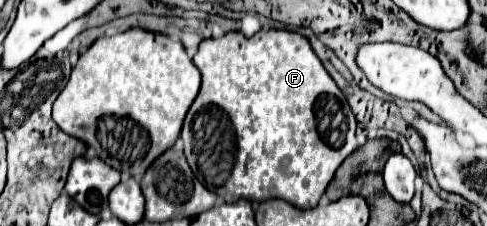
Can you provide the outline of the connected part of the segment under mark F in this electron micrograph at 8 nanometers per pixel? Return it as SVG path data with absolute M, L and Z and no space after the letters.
M260 30L252 38L228 32L222 38L204 40L194 56L194 64L202 74L202 88L182 126L184 156L194 176L226 204L240 198L250 202L280 198L300 210L314 208L338 166L358 144L354 138L356 118L348 110L342 90L312 52L310 42L288 30Z

